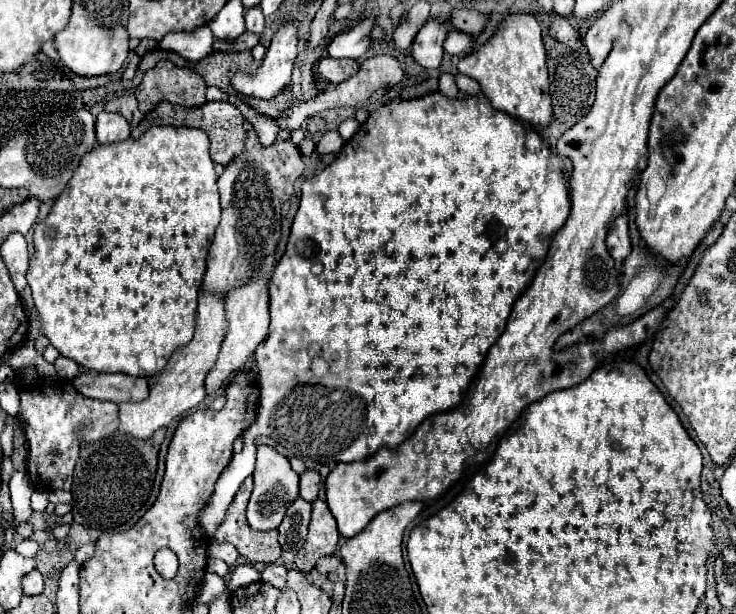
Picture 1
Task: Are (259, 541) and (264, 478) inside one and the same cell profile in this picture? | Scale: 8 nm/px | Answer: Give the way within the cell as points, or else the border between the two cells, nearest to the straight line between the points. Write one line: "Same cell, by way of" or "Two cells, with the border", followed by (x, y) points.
Two cells, with the border (252, 475), (254, 478), (254, 488), (246, 509), (247, 524), (253, 530), (263, 532), (278, 529)

